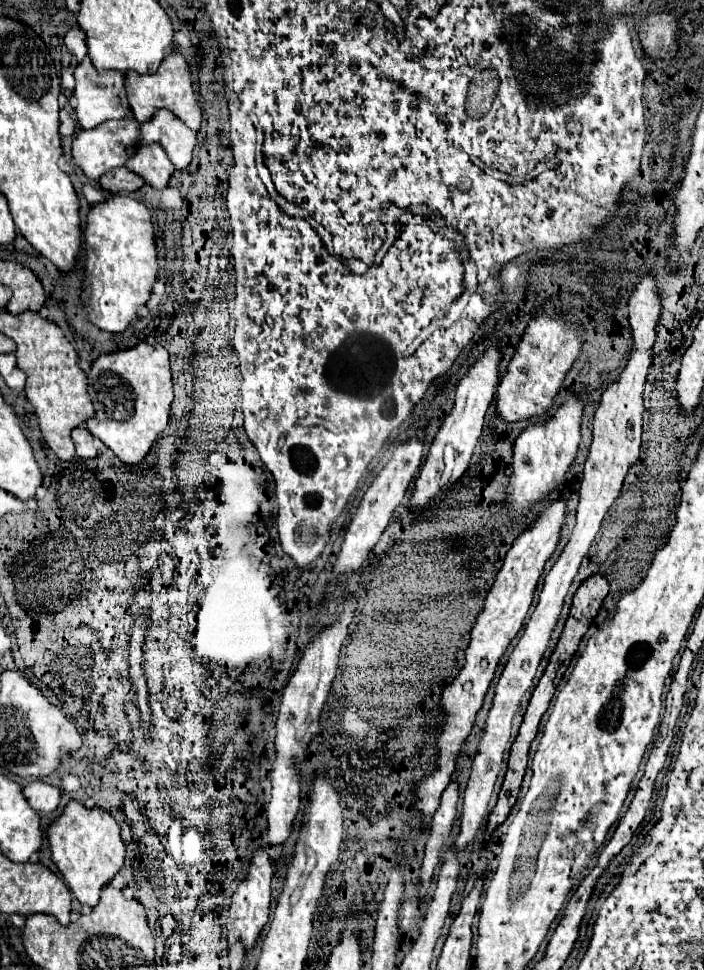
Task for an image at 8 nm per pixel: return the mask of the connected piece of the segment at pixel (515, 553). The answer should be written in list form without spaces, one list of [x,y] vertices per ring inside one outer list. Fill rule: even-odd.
[[[556,499],[550,501],[544,511],[540,511],[536,515],[536,519],[530,523],[528,529],[524,529],[524,533],[520,533],[514,543],[512,549],[508,551],[502,569],[496,575],[494,585],[488,591],[486,597],[486,605],[484,611],[480,613],[474,629],[472,629],[472,639],[470,645],[466,649],[466,663],[460,671],[460,675],[454,679],[454,683],[450,683],[444,693],[442,693],[442,707],[444,707],[444,729],[438,735],[438,749],[440,749],[440,757],[438,757],[438,771],[426,775],[422,781],[416,783],[416,795],[418,795],[418,803],[416,807],[422,811],[422,819],[424,825],[430,825],[430,819],[440,803],[440,795],[442,791],[448,787],[452,773],[454,773],[454,761],[456,755],[460,751],[462,741],[468,737],[474,717],[478,713],[478,709],[482,707],[482,699],[490,687],[490,681],[494,677],[494,669],[500,661],[500,657],[504,655],[506,647],[510,645],[510,641],[516,637],[516,633],[522,629],[526,613],[532,605],[532,597],[538,585],[538,579],[544,571],[546,561],[550,559],[550,555],[556,551],[558,541],[560,541],[560,533],[562,533],[562,525],[566,521],[566,499]]]

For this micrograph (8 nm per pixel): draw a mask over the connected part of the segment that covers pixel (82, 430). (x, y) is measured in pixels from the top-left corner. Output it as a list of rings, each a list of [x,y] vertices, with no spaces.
[[[76,427],[76,431],[72,429],[72,441],[76,445],[76,455],[82,459],[90,459],[96,457],[98,451],[94,447],[94,437],[86,427]]]

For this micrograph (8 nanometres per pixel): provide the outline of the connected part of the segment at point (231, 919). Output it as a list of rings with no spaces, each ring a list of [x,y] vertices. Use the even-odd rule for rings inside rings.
[[[258,847],[254,851],[254,857],[248,865],[246,877],[242,881],[238,881],[238,887],[232,895],[232,903],[228,907],[228,919],[226,919],[226,929],[228,929],[228,943],[234,943],[236,939],[242,939],[246,951],[252,949],[252,945],[256,943],[258,933],[264,929],[264,925],[268,923],[268,909],[270,909],[270,879],[274,875],[274,867],[272,867],[272,859],[270,855],[264,851],[264,847]]]

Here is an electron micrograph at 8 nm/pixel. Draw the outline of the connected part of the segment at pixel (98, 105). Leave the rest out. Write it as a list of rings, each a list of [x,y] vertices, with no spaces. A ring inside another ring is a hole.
[[[84,57],[84,61],[80,61],[74,69],[74,79],[76,79],[74,115],[76,115],[76,121],[82,129],[92,129],[108,119],[124,119],[130,105],[124,95],[124,77],[120,71],[102,71],[100,73],[92,65],[92,61],[88,57]]]

